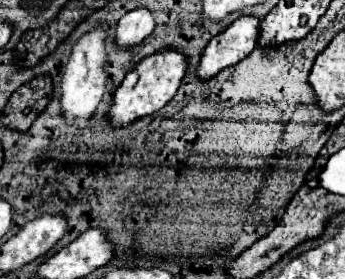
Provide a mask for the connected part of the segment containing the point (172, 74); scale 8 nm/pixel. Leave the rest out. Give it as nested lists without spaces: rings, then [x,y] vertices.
[[[161,48],[159,52],[153,52],[151,58],[143,58],[133,70],[129,70],[123,84],[115,92],[115,100],[109,110],[111,126],[127,126],[141,116],[149,116],[161,110],[175,96],[187,72],[187,66],[189,66],[189,56],[175,48]]]

